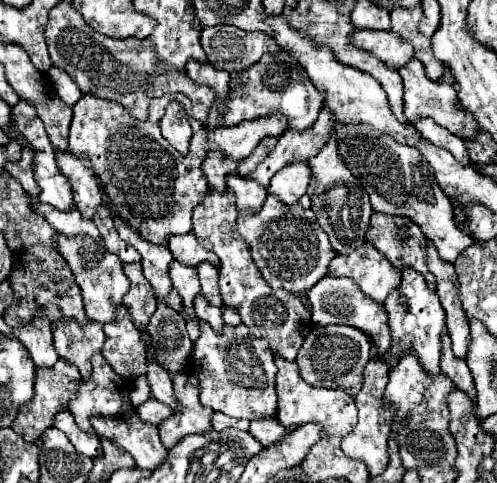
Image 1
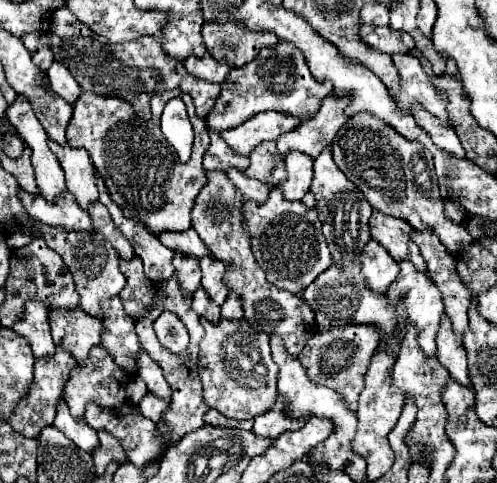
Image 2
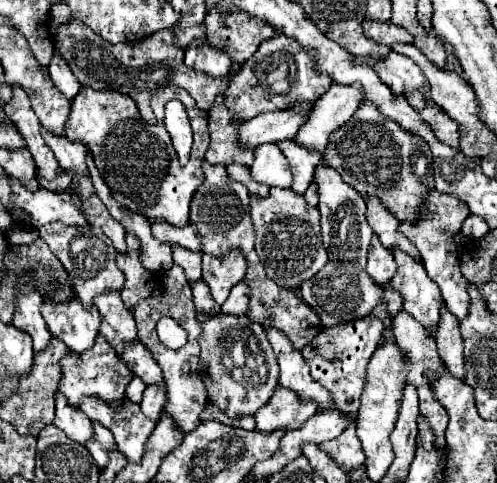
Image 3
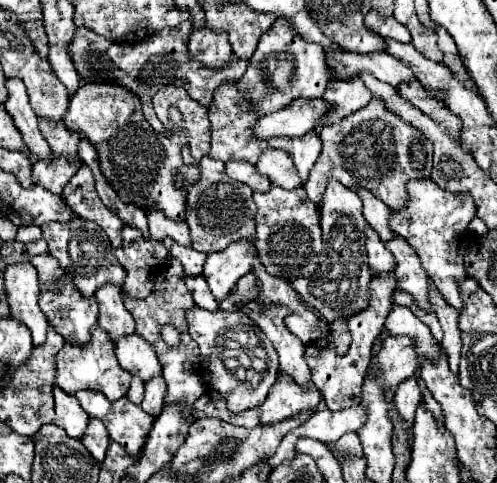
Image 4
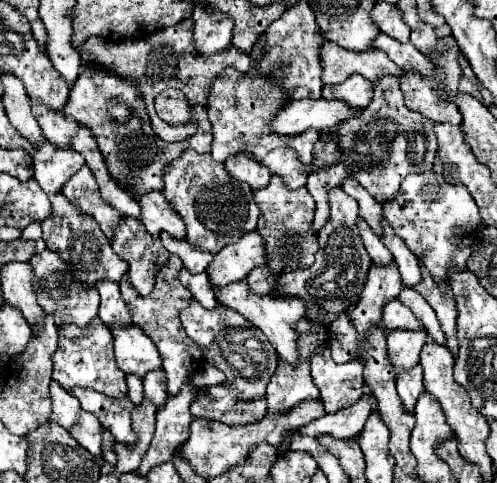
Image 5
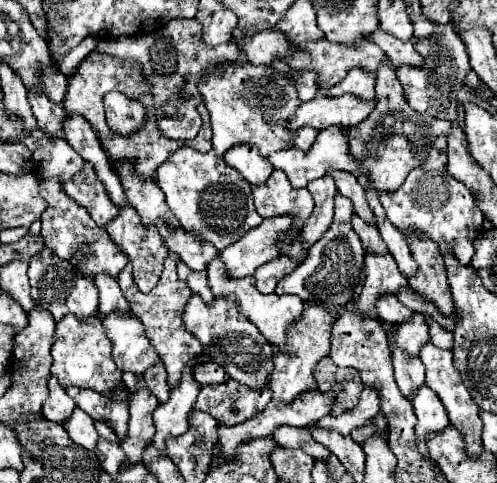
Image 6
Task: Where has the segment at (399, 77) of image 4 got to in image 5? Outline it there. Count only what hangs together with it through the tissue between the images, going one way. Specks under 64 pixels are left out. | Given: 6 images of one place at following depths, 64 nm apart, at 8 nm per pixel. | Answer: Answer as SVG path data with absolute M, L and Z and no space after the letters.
M328 40L320 44L320 64L324 84L340 84L354 72L366 76L372 82L384 74L398 76L404 72L376 48L368 48L368 52L348 52Z

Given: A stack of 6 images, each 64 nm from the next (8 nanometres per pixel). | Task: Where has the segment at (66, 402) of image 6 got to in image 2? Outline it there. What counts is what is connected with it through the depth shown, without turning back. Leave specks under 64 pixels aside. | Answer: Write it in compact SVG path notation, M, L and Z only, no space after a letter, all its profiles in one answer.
M60 400L58 404L58 412L54 418L54 426L58 430L62 430L78 448L92 452L98 446L98 436L96 430L92 426L88 426L84 420L76 420L70 412L64 400Z

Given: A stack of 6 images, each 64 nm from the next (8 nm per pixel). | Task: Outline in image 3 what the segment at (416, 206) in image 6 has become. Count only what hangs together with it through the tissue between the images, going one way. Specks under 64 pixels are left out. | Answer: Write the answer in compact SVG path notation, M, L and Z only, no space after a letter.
M432 188L428 192L428 200L424 202L424 208L428 208L428 216L424 216L424 220L420 220L420 224L404 224L402 222L400 232L408 240L412 240L412 244L418 248L422 264L426 266L428 276L438 284L448 310L458 320L462 320L468 314L468 300L470 300L468 298L468 290L466 290L468 280L464 280L464 276L460 272L460 252L462 252L462 246L456 244L456 242L452 242L450 234L452 232L460 232L462 222L470 216L468 206L462 200L456 200L454 196L442 194L442 192L438 192L438 190Z

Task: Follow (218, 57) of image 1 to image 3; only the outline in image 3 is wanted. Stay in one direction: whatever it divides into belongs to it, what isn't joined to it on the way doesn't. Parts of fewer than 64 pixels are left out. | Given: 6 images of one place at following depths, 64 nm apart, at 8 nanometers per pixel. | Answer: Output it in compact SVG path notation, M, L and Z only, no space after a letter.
M210 8L204 26L208 42L214 48L228 50L232 62L238 64L250 60L262 40L274 36L274 28L268 28L264 20L252 20L246 12L230 12L224 16Z

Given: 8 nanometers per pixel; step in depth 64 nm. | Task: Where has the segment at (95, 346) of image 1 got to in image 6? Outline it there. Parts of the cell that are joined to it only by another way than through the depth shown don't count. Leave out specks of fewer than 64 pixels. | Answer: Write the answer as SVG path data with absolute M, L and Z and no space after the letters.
M44 248L30 260L28 278L32 286L32 298L46 308L54 320L62 320L66 314L76 314L78 318L96 316L98 312L98 290L90 276L80 276L70 262L58 258L50 248Z

